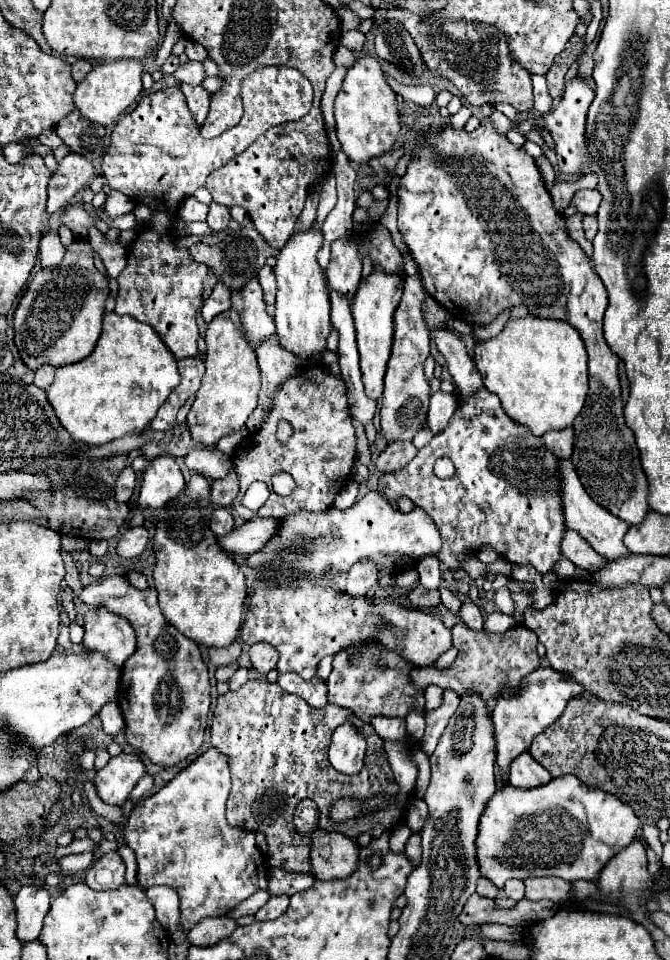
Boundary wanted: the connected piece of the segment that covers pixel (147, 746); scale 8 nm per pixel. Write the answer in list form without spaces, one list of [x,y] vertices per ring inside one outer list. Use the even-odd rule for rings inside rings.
[[[108,576],[100,578],[96,584],[90,584],[82,590],[82,602],[106,608],[130,622],[130,626],[136,632],[136,652],[124,662],[122,676],[120,676],[120,690],[118,690],[118,704],[122,708],[124,720],[126,720],[126,738],[128,744],[142,750],[152,762],[162,766],[172,766],[186,756],[194,754],[204,740],[204,730],[208,722],[208,710],[210,710],[210,682],[208,682],[208,668],[202,662],[200,648],[188,640],[184,634],[180,634],[172,624],[166,622],[158,608],[158,594],[154,588],[138,590],[134,588],[124,576]]]

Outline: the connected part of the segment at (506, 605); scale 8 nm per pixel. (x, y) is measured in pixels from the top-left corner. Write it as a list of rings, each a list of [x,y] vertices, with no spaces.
[[[500,588],[496,594],[494,594],[494,604],[498,606],[500,612],[504,614],[512,614],[514,612],[514,602],[510,598],[510,590],[508,588]]]

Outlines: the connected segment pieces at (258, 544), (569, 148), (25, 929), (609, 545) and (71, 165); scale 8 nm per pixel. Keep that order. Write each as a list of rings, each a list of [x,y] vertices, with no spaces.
[[[256,516],[248,522],[244,522],[242,526],[236,526],[230,534],[226,534],[226,538],[216,536],[216,544],[228,554],[248,556],[248,554],[260,550],[274,536],[278,526],[280,526],[280,520],[276,520],[276,518]]]
[[[576,74],[566,82],[560,104],[550,114],[534,117],[552,132],[552,138],[556,142],[558,166],[560,166],[560,172],[564,174],[582,174],[590,162],[590,158],[586,158],[586,152],[584,152],[584,124],[586,124],[586,112],[592,100],[594,100],[594,90],[588,86],[588,82],[582,76]]]
[[[22,886],[14,896],[16,906],[16,922],[18,922],[18,938],[20,942],[30,942],[40,936],[42,920],[50,910],[50,894],[44,888]]]
[[[560,460],[560,464],[558,464],[558,478],[560,478],[560,490],[562,490],[562,512],[564,512],[564,518],[566,518],[566,528],[578,532],[604,558],[614,560],[614,558],[626,556],[628,550],[622,544],[622,536],[626,534],[628,524],[622,522],[620,518],[616,518],[614,514],[610,514],[608,510],[604,510],[602,506],[598,506],[586,494],[586,490],[582,488],[582,484],[578,480],[578,474],[576,474],[576,470],[574,470],[570,460]]]
[[[68,154],[48,182],[48,214],[58,212],[80,188],[86,188],[94,178],[96,170],[90,160],[78,154]]]

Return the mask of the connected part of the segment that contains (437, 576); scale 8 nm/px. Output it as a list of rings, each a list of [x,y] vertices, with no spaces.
[[[436,556],[422,558],[416,566],[420,583],[428,589],[437,589],[441,581],[440,562]]]

